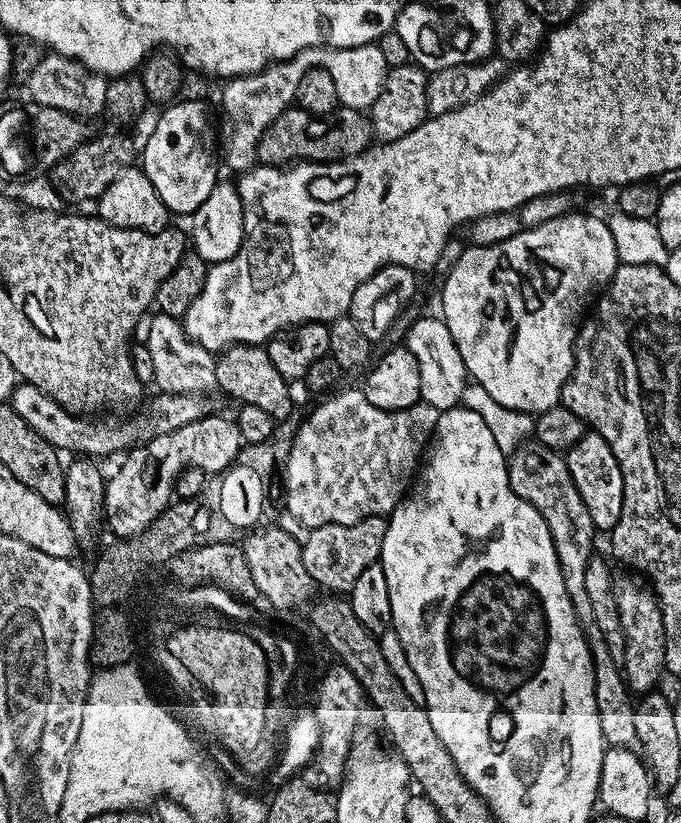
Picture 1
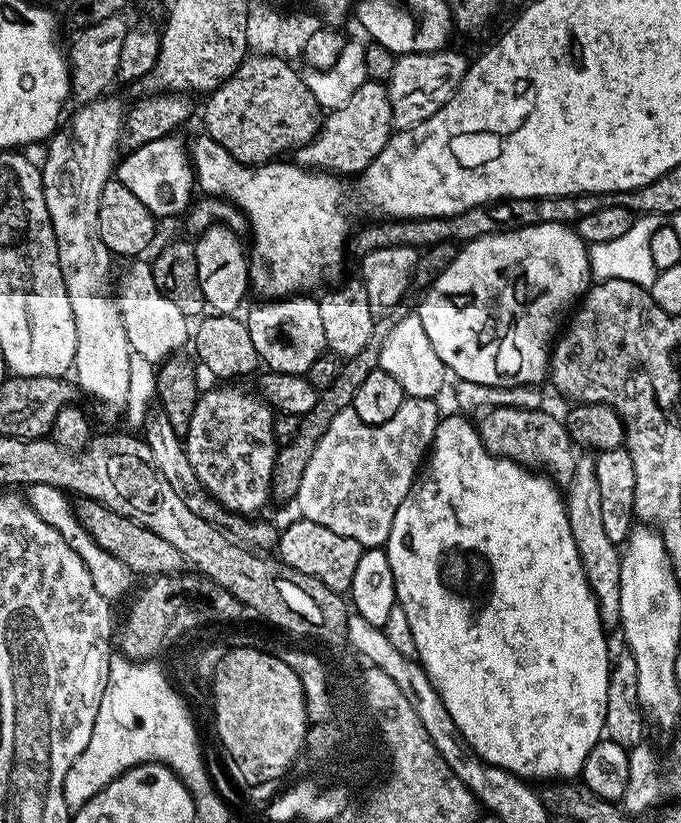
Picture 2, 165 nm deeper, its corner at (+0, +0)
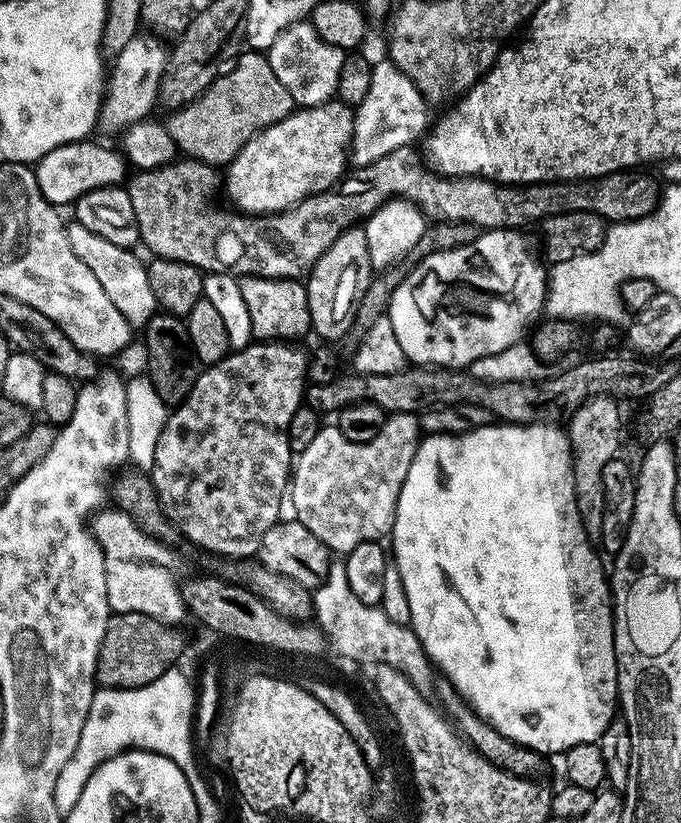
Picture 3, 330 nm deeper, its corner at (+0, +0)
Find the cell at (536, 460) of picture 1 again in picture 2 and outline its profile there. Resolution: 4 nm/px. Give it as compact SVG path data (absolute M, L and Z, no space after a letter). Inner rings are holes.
M498 406L489 408L475 421L476 433L482 446L491 456L501 456L503 460L513 460L526 468L547 474L557 485L566 486L574 478L577 449L574 447L563 419L551 416L543 407L515 408Z

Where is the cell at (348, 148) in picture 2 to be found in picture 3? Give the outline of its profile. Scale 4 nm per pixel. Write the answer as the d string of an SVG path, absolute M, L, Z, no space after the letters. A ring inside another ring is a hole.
M333 98L327 104L316 104L312 108L297 107L286 118L256 133L242 146L242 150L227 165L222 188L232 199L231 207L245 214L271 214L285 212L308 196L324 192L340 183L350 164L350 145L356 114L353 105Z

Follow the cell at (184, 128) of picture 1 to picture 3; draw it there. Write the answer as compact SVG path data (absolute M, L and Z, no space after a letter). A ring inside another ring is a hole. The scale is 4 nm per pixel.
M85 138L55 147L34 166L42 196L57 208L63 208L66 204L73 205L82 194L89 193L90 190L118 186L127 179L128 163L123 155L117 149L114 151L90 141Z

